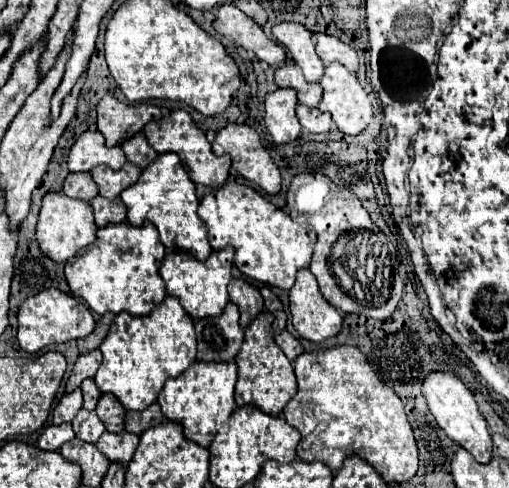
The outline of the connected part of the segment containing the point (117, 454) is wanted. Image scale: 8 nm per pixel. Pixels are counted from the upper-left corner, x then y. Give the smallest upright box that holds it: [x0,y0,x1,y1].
[97,433,139,465]

